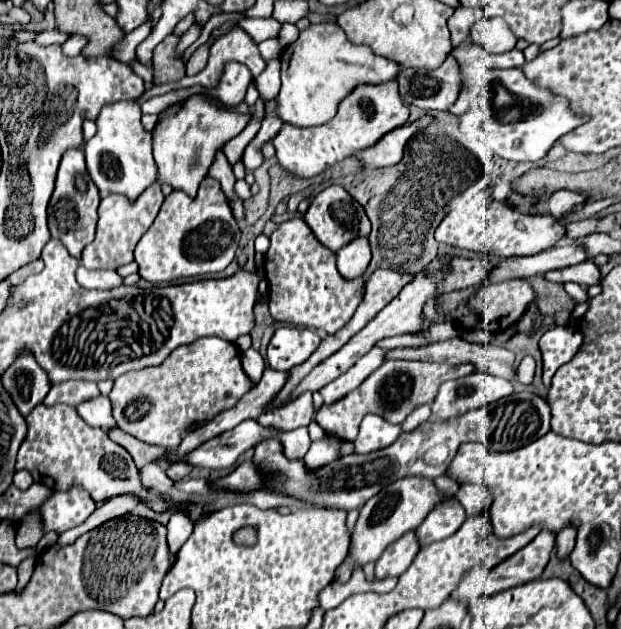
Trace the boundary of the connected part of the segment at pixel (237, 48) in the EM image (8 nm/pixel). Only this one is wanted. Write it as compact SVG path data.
M237 23L227 33L217 37L217 41L211 47L209 63L201 73L197 73L195 77L185 77L183 81L154 85L151 89L146 90L136 102L142 104L154 96L176 89L188 88L191 85L201 85L205 89L215 89L215 83L219 83L219 75L223 73L223 67L229 61L245 63L251 69L253 77L257 77L265 69L265 61L259 55L257 43L251 43L251 39L247 39L247 35L243 35L243 31L239 31Z

